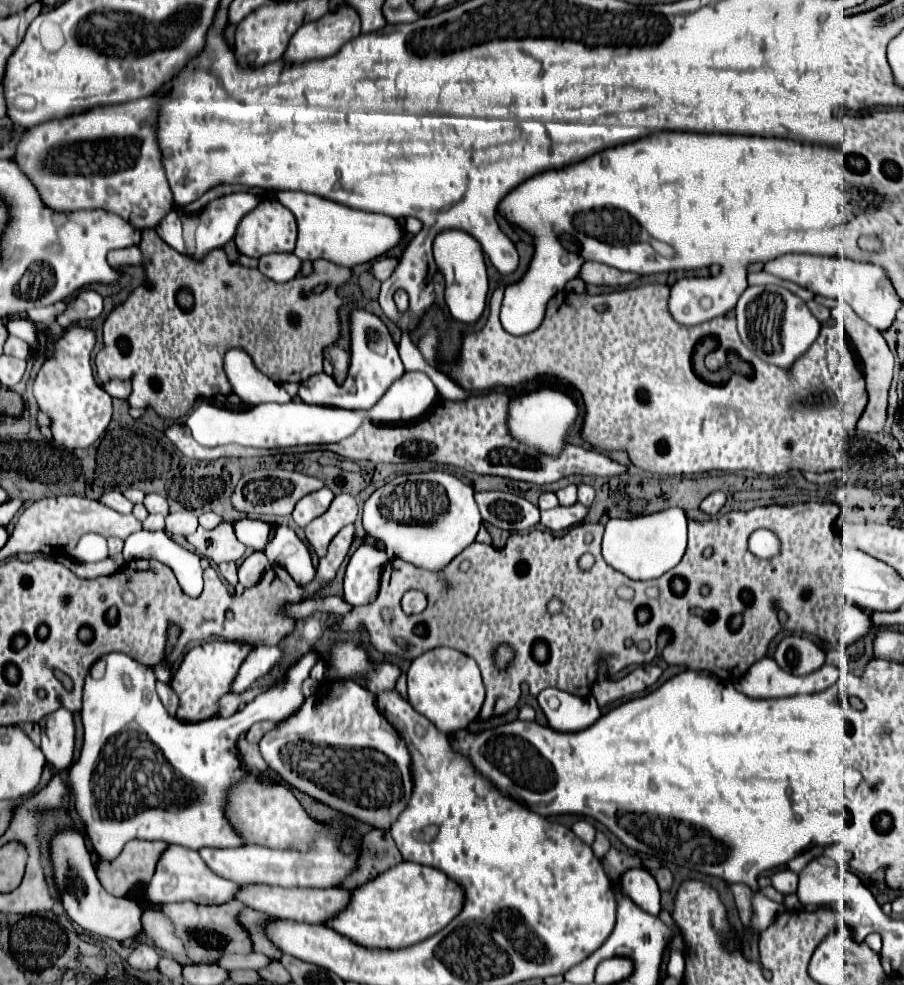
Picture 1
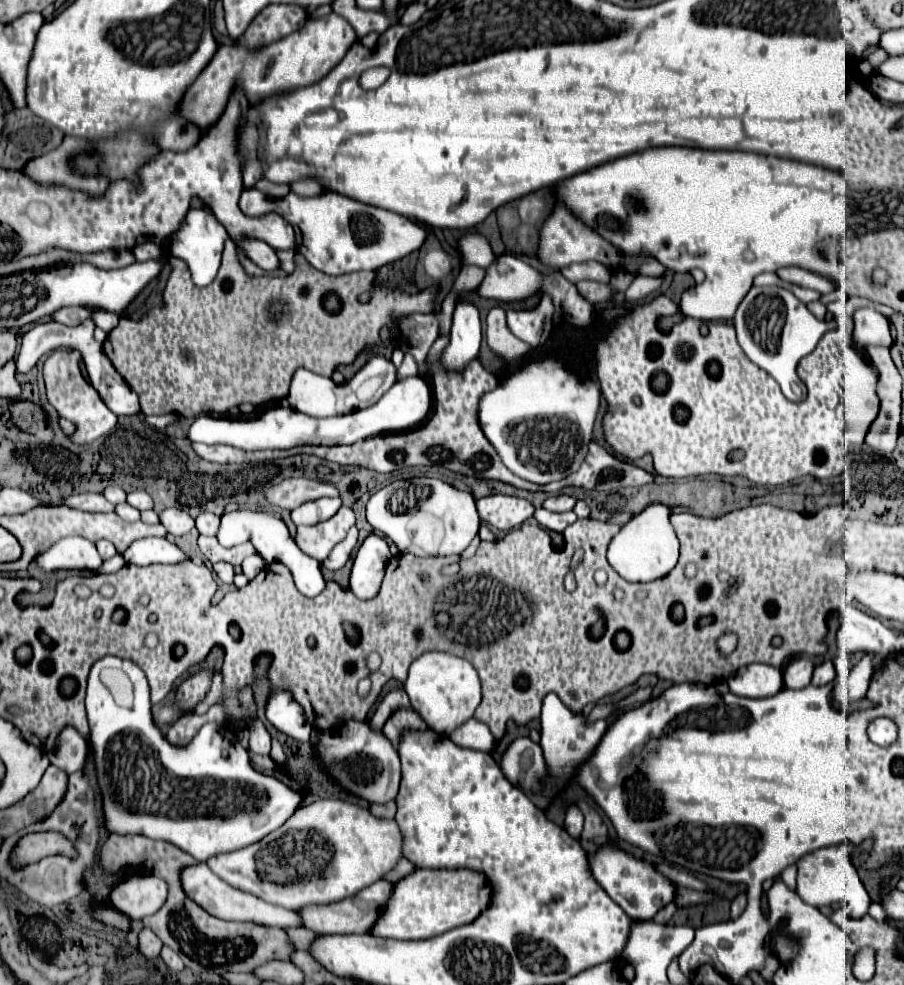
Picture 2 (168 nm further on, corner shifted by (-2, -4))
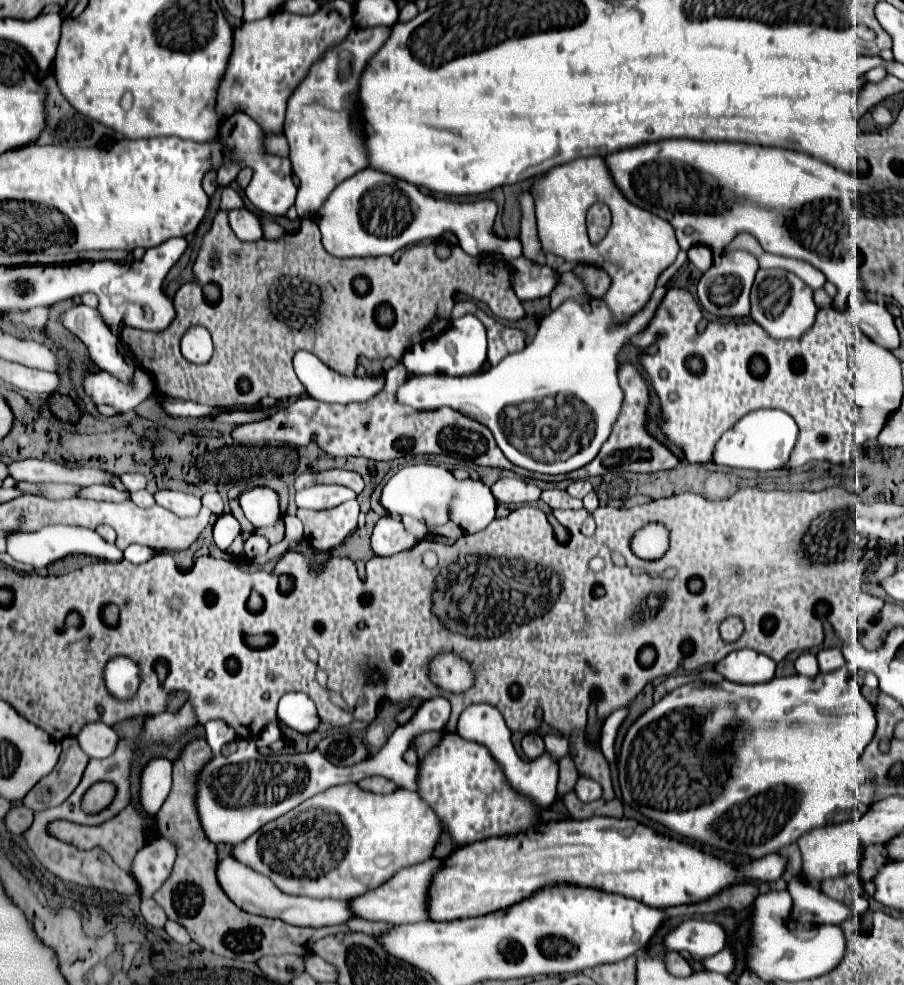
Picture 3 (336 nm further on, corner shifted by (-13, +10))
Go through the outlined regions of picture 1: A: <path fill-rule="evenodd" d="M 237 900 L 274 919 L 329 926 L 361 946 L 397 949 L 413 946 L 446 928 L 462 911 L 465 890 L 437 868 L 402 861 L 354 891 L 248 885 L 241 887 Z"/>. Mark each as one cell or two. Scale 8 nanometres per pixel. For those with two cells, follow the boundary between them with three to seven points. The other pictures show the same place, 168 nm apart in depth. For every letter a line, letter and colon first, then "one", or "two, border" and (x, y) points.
A: two, border (352, 891), (349, 902), (345, 907), (324, 924)

